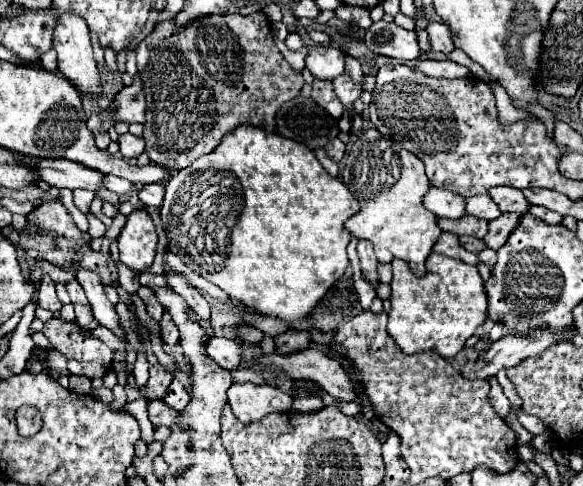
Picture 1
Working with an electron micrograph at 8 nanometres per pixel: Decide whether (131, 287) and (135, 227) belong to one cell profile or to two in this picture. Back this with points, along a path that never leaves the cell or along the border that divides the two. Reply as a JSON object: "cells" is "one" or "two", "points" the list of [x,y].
{"cells":"two","points":[[120,261],[122,261],[124,265],[130,267],[132,271],[136,271],[136,273],[139,274]]}

